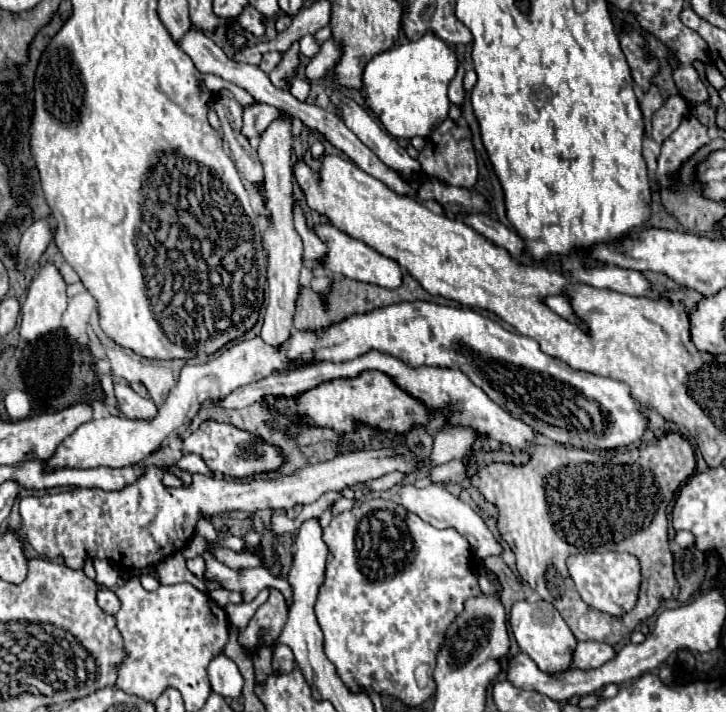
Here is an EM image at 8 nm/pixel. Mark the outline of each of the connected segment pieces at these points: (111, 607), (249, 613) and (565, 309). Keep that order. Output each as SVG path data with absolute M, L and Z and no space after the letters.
M101 589L101 591L97 593L97 605L99 605L105 613L109 613L109 615L115 615L115 613L119 611L119 599L117 599L117 595L115 595L113 591L109 591L109 589Z
M265 587L253 601L249 601L249 603L241 603L241 605L227 605L225 607L225 613L227 613L227 619L229 619L229 623L233 625L233 627L237 627L237 631L243 631L247 625L249 625L249 621L251 621L251 617L255 615L255 609L259 609L265 601L267 601L267 597L269 597L269 587Z
M557 295L557 297L547 297L545 299L545 303L557 313L557 315L561 315L561 317L565 317L567 321L573 321L573 323L581 323L575 315L573 315L573 309L571 309L571 305L569 305L569 299L565 297L565 295Z

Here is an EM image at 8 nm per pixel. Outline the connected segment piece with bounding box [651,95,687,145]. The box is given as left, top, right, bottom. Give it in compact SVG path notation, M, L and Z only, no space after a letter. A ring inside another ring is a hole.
M673 95L667 99L667 103L653 115L653 139L655 143L663 143L671 131L675 131L675 123L681 121L681 117L687 113L687 105L679 95Z

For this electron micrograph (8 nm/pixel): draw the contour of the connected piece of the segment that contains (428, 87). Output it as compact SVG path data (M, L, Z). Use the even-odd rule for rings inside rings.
M433 35L409 41L375 55L363 69L363 97L367 107L395 139L427 137L449 113L447 87L457 69L455 51Z

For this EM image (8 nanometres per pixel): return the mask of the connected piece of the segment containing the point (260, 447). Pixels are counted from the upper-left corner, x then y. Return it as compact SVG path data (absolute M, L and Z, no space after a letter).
M205 421L197 431L185 437L183 451L197 453L213 473L227 475L233 479L245 479L257 473L271 473L281 469L283 463L287 461L283 451L277 445L271 445L249 431L237 429L229 423L217 423L217 421Z

